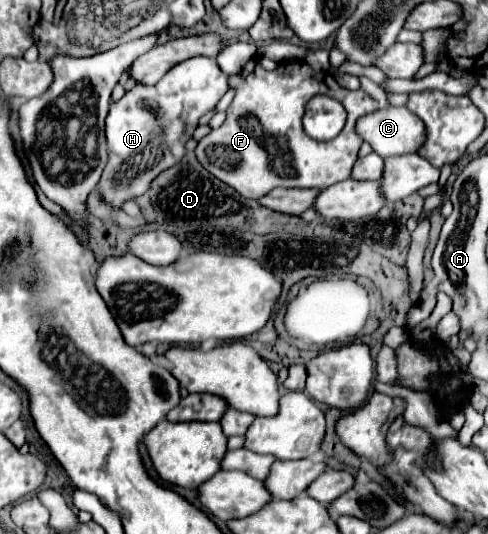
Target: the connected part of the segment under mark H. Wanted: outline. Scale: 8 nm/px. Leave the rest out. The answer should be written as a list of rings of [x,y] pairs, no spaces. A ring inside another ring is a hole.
[[[195,56],[173,66],[155,86],[135,86],[119,102],[113,102],[105,126],[109,162],[99,180],[103,198],[119,208],[125,200],[145,194],[155,174],[183,158],[185,142],[191,140],[199,118],[215,108],[227,90],[227,76],[215,58]]]

